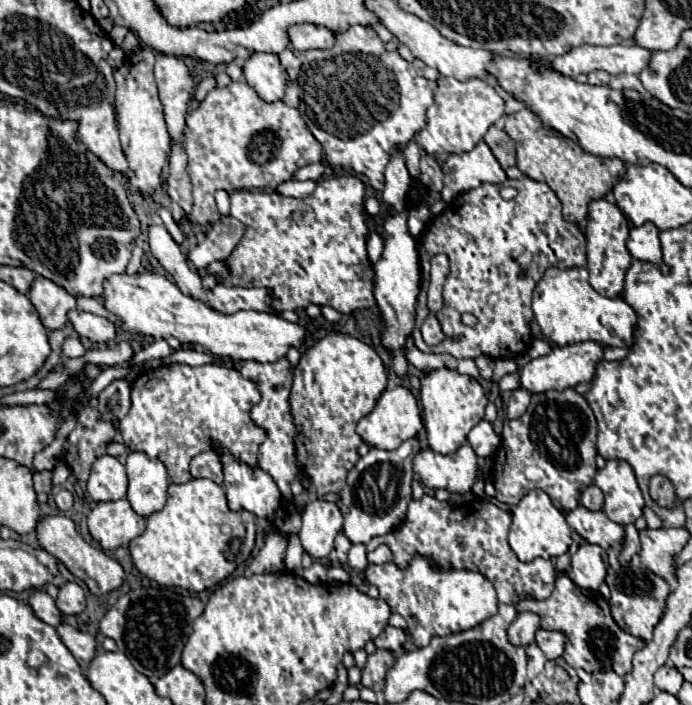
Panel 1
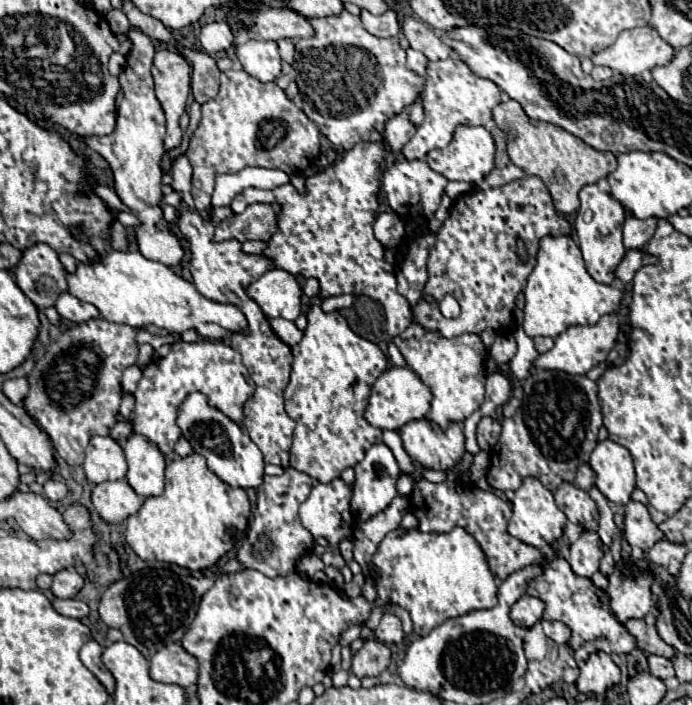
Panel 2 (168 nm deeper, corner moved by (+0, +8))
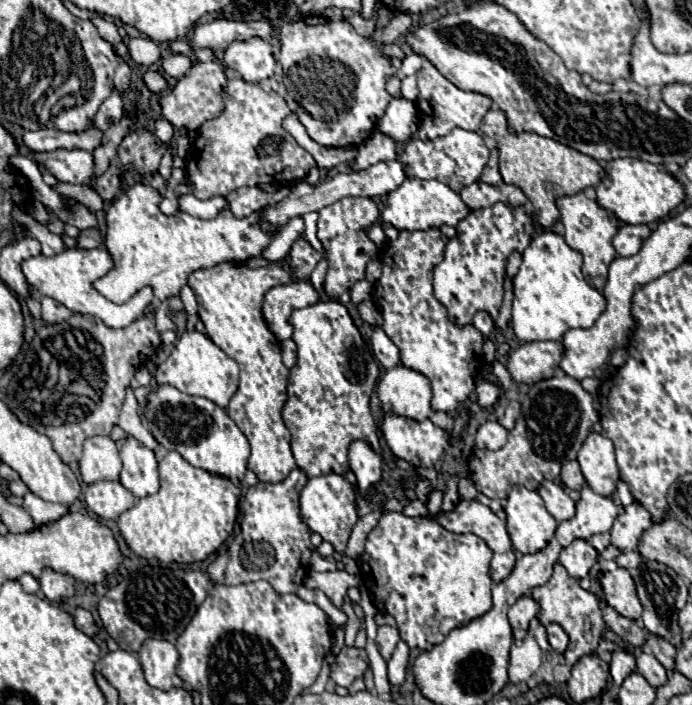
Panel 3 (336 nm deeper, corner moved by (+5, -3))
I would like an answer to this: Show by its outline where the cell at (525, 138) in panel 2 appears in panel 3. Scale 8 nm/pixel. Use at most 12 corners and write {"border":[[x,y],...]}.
{"border":[[502,110],[480,130],[498,142],[504,182],[522,188],[538,224],[556,200],[598,186],[604,168],[552,138],[512,132]]}

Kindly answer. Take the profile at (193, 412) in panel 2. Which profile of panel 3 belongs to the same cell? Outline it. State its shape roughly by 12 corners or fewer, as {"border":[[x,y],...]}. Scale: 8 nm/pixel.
{"border":[[152,382],[144,426],[166,450],[244,480],[250,444],[226,410]]}

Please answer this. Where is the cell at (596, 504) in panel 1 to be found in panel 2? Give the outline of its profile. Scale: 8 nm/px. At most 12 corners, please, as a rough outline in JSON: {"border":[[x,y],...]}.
{"border":[[587,463],[575,473],[575,485],[589,489],[595,485],[595,473]]}

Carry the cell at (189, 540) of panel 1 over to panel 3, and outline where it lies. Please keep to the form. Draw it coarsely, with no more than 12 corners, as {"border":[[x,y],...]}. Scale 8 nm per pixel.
{"border":[[160,460],[160,490],[122,512],[138,558],[194,564],[218,552],[240,488]]}

